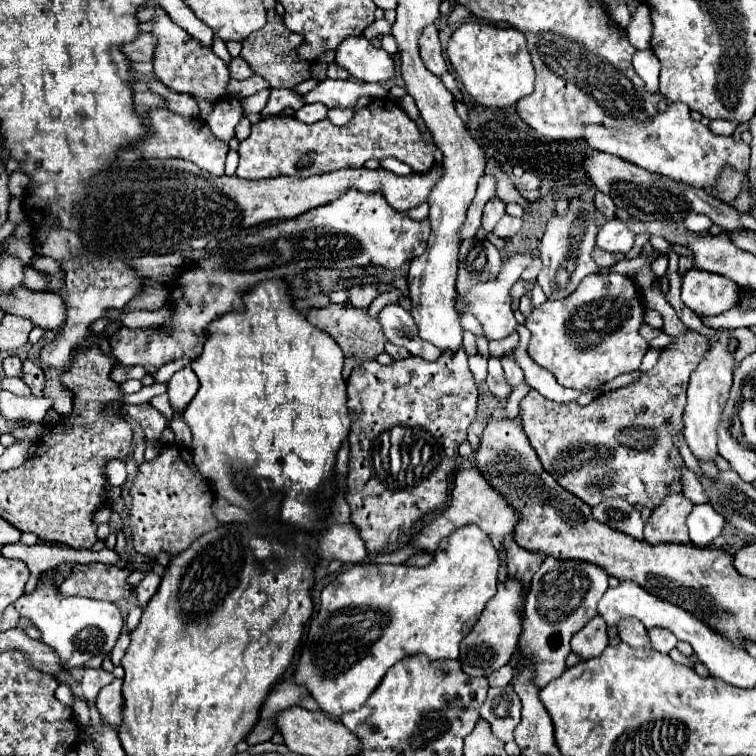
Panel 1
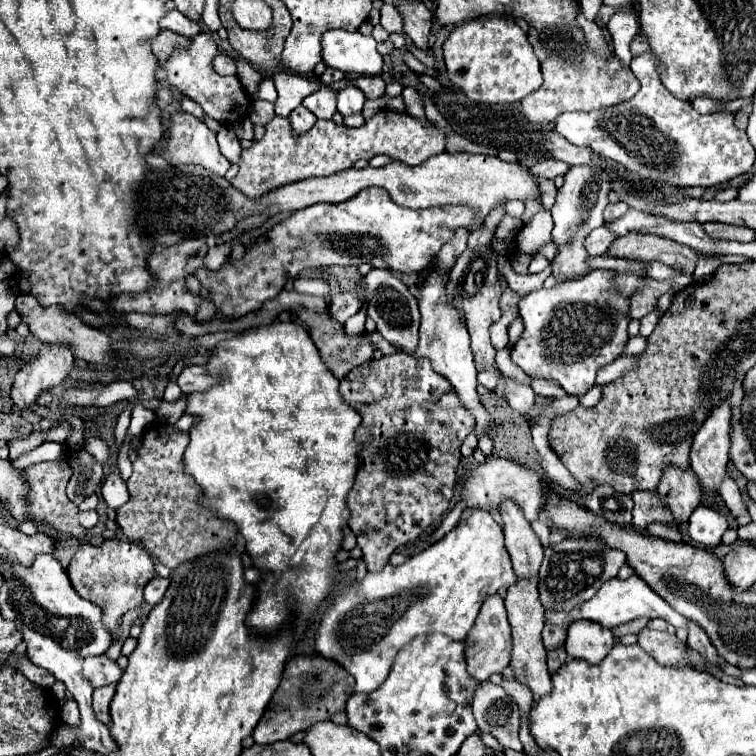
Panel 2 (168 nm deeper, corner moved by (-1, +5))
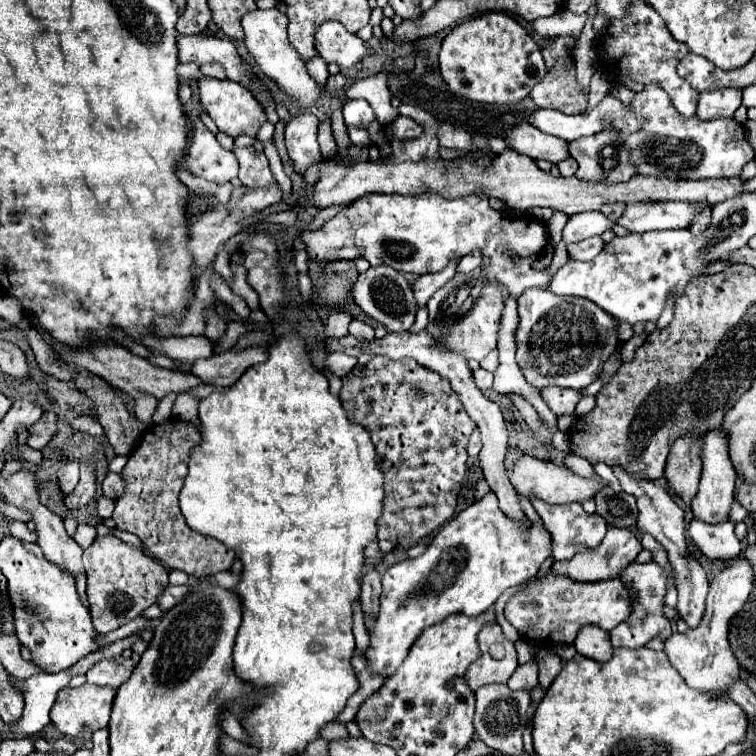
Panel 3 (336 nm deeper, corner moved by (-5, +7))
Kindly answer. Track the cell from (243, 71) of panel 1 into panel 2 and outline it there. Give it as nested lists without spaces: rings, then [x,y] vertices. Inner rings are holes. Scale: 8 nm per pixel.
[[[217,54],[213,58],[213,70],[221,76],[229,76],[229,74],[235,74],[235,60],[229,58],[229,56],[223,56],[223,54]]]

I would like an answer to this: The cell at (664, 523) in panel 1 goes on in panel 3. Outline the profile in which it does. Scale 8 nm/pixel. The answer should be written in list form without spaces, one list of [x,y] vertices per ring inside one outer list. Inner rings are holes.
[[[681,438],[673,444],[667,466],[665,466],[665,482],[669,488],[679,492],[679,498],[685,504],[691,504],[691,500],[697,494],[699,478],[701,478],[701,438]]]

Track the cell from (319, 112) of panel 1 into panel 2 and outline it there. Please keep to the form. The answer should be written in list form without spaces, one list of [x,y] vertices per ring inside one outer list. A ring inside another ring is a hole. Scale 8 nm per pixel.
[[[297,106],[297,108],[289,114],[289,122],[291,122],[293,134],[295,134],[295,136],[301,136],[301,134],[305,134],[307,130],[313,128],[313,124],[317,122],[317,118],[315,118],[315,114],[309,112],[305,106]]]

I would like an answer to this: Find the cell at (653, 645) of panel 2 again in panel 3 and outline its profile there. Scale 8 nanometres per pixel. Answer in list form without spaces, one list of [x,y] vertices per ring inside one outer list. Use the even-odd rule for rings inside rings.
[[[733,558],[729,566],[713,576],[711,588],[707,594],[707,610],[703,616],[703,622],[695,630],[687,630],[683,634],[673,632],[665,640],[663,652],[667,654],[671,666],[683,676],[687,686],[701,690],[701,692],[713,692],[713,694],[723,694],[725,688],[739,678],[739,664],[737,658],[733,656],[727,640],[727,626],[729,620],[743,608],[749,592],[753,590],[755,574],[753,566],[747,558]]]

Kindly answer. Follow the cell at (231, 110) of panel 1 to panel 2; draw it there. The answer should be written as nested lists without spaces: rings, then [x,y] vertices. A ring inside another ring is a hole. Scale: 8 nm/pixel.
[[[221,124],[221,130],[217,134],[217,142],[221,148],[221,154],[231,162],[231,164],[239,164],[241,158],[241,144],[239,138],[235,136],[235,132],[231,130],[231,124]]]

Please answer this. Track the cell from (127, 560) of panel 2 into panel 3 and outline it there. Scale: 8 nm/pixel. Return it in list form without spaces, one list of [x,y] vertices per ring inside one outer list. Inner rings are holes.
[[[113,534],[95,538],[83,552],[87,572],[87,600],[97,632],[109,634],[137,618],[147,606],[155,604],[161,588],[167,586],[167,570],[141,548],[129,546]]]

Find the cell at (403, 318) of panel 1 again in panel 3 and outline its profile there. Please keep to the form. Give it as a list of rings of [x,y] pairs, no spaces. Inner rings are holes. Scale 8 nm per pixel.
[[[371,266],[367,272],[359,274],[357,282],[353,284],[353,300],[365,314],[375,318],[389,332],[407,332],[415,324],[417,302],[415,302],[411,284],[395,268],[389,268],[389,266],[373,268]]]

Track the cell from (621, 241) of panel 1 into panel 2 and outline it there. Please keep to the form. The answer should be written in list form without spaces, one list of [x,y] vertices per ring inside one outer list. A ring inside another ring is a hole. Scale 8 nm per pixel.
[[[605,226],[595,228],[595,230],[585,238],[585,250],[587,250],[589,256],[601,256],[601,254],[607,252],[607,248],[611,246],[611,242],[613,242],[615,238],[617,238],[617,236],[615,236],[611,230],[607,230]]]

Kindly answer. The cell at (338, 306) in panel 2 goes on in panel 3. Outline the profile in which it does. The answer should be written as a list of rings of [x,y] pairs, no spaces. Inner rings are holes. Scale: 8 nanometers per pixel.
[[[333,310],[329,314],[327,326],[325,326],[325,334],[331,338],[341,338],[349,334],[349,324],[353,322],[353,316],[345,310]]]

